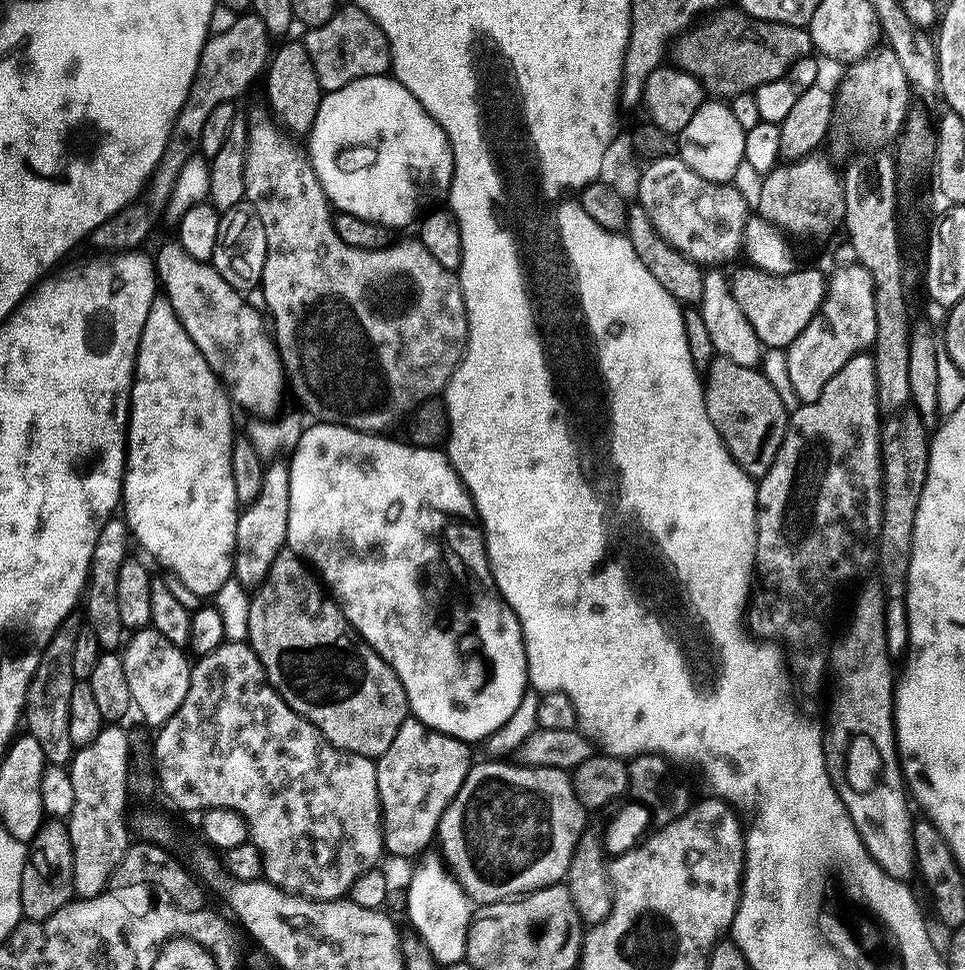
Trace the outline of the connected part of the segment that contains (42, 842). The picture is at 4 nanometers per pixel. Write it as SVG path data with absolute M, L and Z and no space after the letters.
M52 818L40 825L38 834L27 845L28 859L24 861L20 879L20 911L24 920L45 920L50 918L63 904L73 899L72 843L68 825L63 819Z

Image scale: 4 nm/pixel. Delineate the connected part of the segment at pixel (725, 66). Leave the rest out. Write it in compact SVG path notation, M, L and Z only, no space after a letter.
M743 14L735 15L713 15L708 18L713 20L697 23L675 41L675 63L680 71L691 74L705 93L712 95L713 92L716 98L751 93L766 82L785 79L803 56L813 55L812 36L807 27L799 23L769 24Z

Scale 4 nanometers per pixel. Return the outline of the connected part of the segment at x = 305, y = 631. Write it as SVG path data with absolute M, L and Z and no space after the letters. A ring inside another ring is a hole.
M291 550L280 551L269 566L268 571L264 573L258 587L251 593L248 602L248 639L246 643L248 647L254 650L254 654L258 659L260 659L260 665L264 668L264 676L268 679L268 684L273 690L278 693L301 718L309 720L332 745L336 748L340 748L343 752L353 752L359 756L378 758L386 750L386 746L390 746L390 742L394 740L394 734L398 732L398 726L402 726L402 722L409 719L410 709L408 707L408 699L406 698L406 690L402 686L398 674L394 674L394 670L389 664L386 663L371 646L362 640L357 632L352 631L352 625L348 623L348 619L345 618L344 613L341 612L339 604L326 595L321 581L313 575L309 565Z

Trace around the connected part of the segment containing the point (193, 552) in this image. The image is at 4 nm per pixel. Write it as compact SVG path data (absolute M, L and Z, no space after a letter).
M157 302L150 306L150 314L146 314L144 329L140 334L140 343L136 347L134 380L130 388L130 403L126 423L126 463L124 465L124 486L122 489L123 519L128 525L129 533L177 580L184 583L198 598L215 597L216 591L233 573L232 553L236 551L236 517L238 515L238 501L234 490L234 474L230 470L230 452L232 433L230 434L230 416L234 411L230 397L220 379L204 355L194 346L190 334L176 317L176 312L166 302Z

